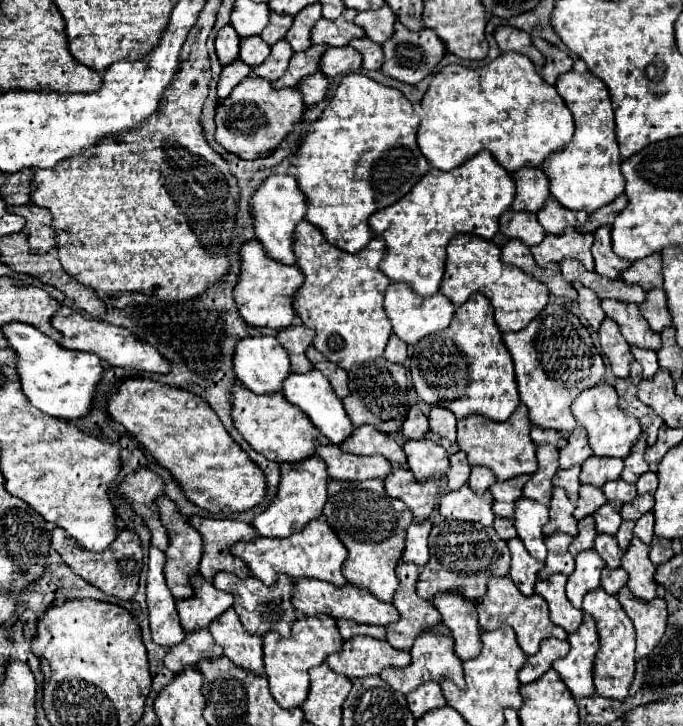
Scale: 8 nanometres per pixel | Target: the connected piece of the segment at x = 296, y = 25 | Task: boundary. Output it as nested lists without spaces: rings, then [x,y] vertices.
[[[319,2],[303,8],[293,18],[293,26],[285,34],[285,40],[291,44],[293,52],[303,52],[311,46],[311,28],[319,18],[321,18],[321,4]]]

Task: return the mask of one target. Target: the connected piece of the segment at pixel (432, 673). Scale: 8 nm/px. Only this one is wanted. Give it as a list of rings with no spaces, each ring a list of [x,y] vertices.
[[[437,624],[433,626],[431,630],[427,632],[421,632],[413,646],[411,646],[411,664],[407,668],[385,668],[381,674],[379,674],[391,688],[407,694],[407,692],[413,692],[415,688],[419,688],[423,682],[443,682],[443,680],[453,680],[455,684],[463,684],[463,670],[461,670],[461,660],[455,656],[453,652],[453,636],[451,632],[443,626],[443,624]]]

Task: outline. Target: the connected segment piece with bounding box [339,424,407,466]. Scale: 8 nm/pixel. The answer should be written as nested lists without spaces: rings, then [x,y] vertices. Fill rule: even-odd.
[[[367,424],[361,428],[355,428],[353,434],[343,444],[339,444],[339,448],[343,452],[363,454],[363,456],[383,454],[391,464],[397,464],[397,466],[407,464],[403,448],[389,434],[383,434],[383,432],[379,432]]]

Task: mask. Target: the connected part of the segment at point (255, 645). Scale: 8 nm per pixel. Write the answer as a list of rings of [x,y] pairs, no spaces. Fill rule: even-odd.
[[[229,608],[219,618],[215,618],[209,626],[209,632],[213,634],[215,642],[225,650],[225,656],[233,664],[249,672],[263,674],[261,636],[247,632],[233,608]]]

